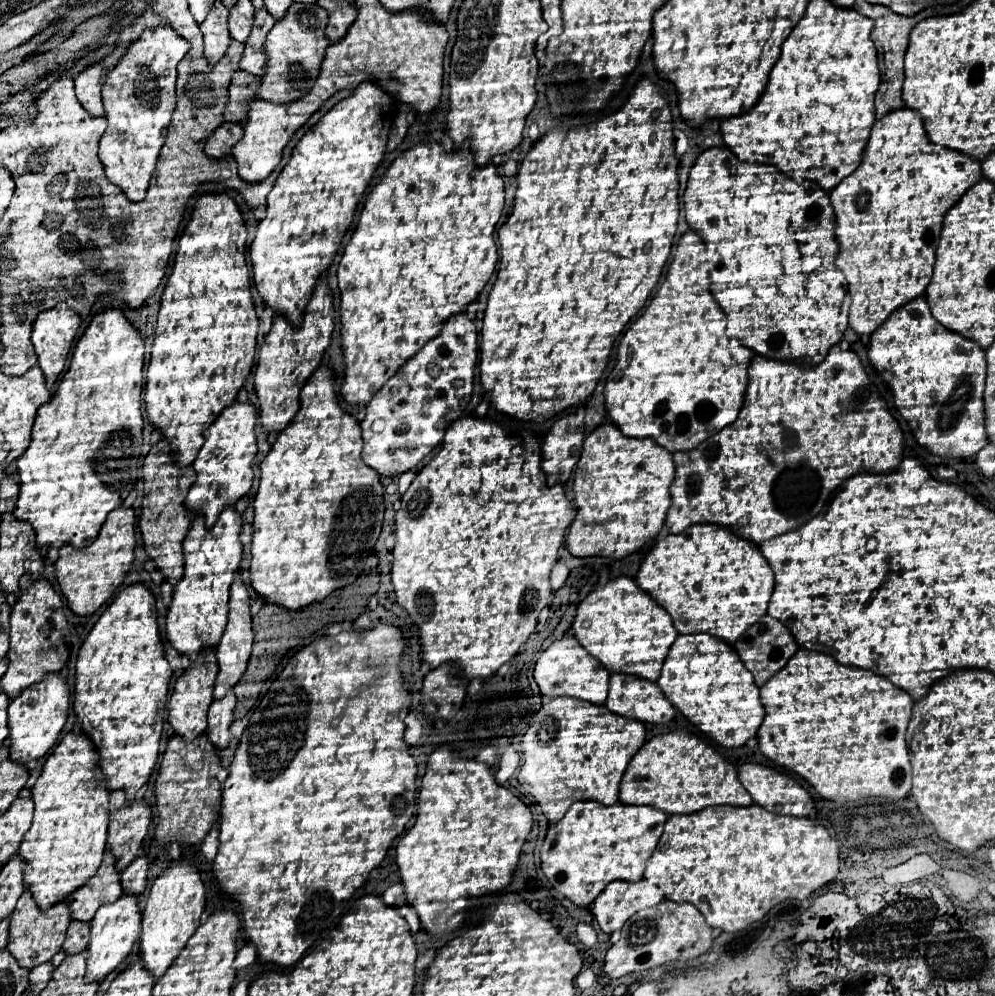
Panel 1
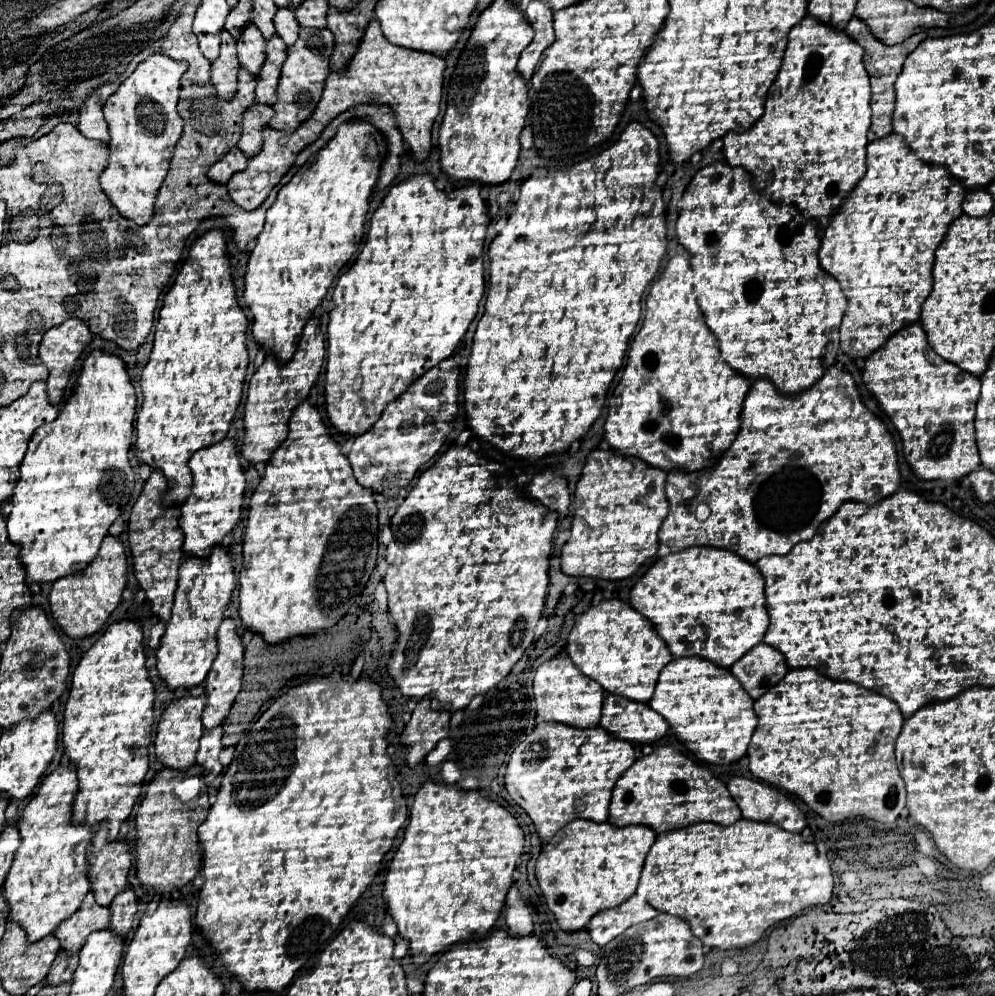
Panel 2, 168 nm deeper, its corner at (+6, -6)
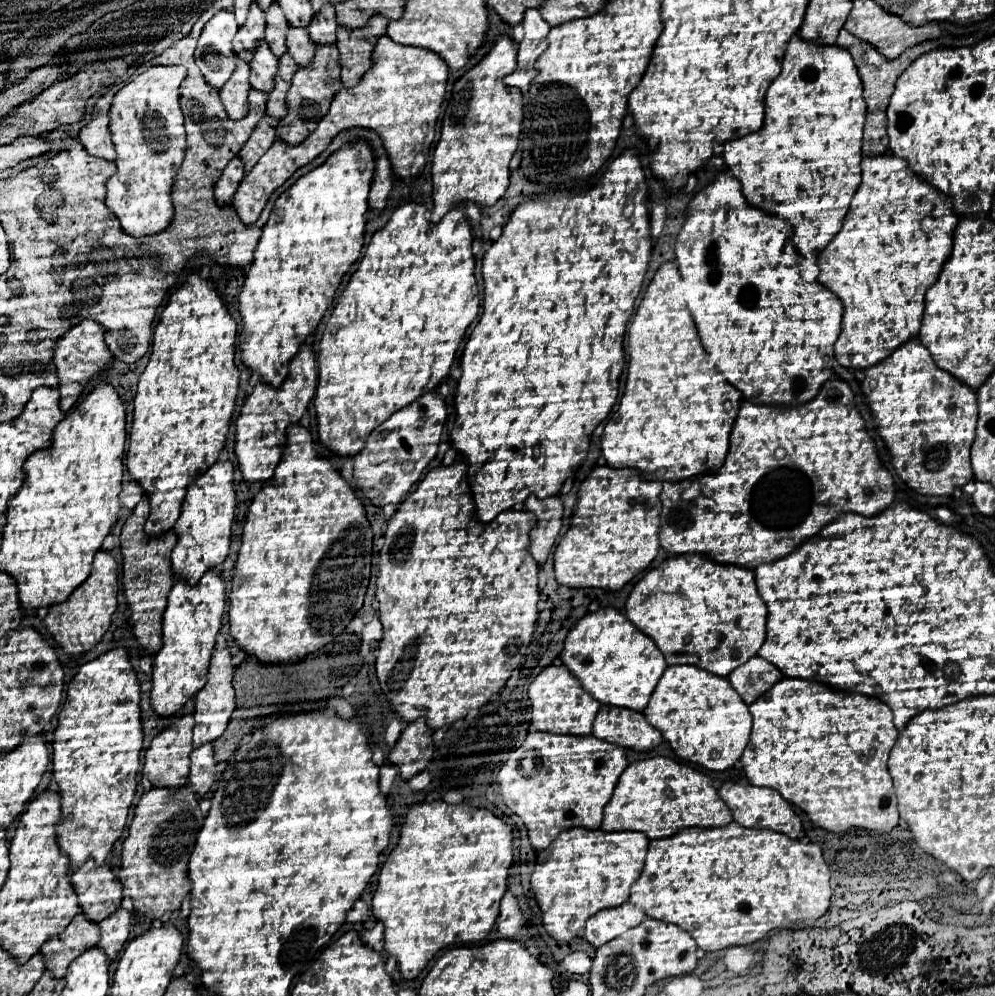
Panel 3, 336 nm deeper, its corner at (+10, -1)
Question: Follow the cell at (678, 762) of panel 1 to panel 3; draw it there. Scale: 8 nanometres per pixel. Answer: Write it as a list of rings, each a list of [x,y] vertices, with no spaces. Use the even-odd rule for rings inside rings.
[[[655,756],[627,766],[621,774],[613,798],[605,806],[601,830],[643,832],[649,840],[659,840],[683,828],[717,828],[727,826],[731,820],[731,810],[719,798],[709,776],[679,760]]]

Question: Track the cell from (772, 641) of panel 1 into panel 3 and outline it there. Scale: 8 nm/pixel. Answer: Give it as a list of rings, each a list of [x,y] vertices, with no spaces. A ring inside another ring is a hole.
[[[759,656],[751,658],[743,666],[739,666],[739,670],[733,670],[729,674],[731,686],[739,692],[739,696],[743,698],[745,704],[755,702],[781,678],[783,678],[783,674],[779,674],[779,670],[775,666],[771,666],[767,660],[763,660]]]

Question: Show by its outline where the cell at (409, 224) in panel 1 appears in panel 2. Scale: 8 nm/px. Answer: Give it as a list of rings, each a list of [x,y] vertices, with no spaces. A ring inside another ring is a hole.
[[[421,173],[421,175],[411,175],[407,179],[403,179],[401,183],[393,185],[389,189],[389,193],[383,197],[381,205],[377,207],[377,211],[371,217],[369,223],[369,231],[367,231],[367,241],[363,241],[361,251],[355,259],[355,263],[337,279],[335,291],[333,291],[333,309],[329,313],[329,327],[327,327],[327,381],[325,381],[325,409],[327,409],[327,417],[333,423],[333,427],[341,433],[347,435],[361,435],[363,431],[371,429],[375,419],[379,419],[383,407],[387,407],[387,403],[391,403],[391,399],[397,399],[399,393],[405,391],[405,387],[409,383],[413,383],[419,375],[423,375],[423,371],[435,367],[439,361],[443,361],[445,357],[449,357],[457,343],[463,339],[469,323],[473,321],[473,317],[477,315],[477,307],[479,301],[483,297],[485,291],[485,277],[483,277],[483,241],[485,241],[485,233],[489,227],[489,207],[483,201],[483,197],[479,195],[481,185],[479,183],[469,183],[465,187],[453,189],[453,191],[439,191],[435,187],[435,177],[429,173]]]

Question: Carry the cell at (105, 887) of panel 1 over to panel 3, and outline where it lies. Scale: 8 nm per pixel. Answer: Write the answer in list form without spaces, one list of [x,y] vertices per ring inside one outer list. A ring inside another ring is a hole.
[[[77,914],[63,934],[43,944],[41,954],[45,958],[45,968],[53,978],[65,978],[69,964],[91,946],[97,946],[97,940],[99,926],[95,922],[87,922],[83,914]]]

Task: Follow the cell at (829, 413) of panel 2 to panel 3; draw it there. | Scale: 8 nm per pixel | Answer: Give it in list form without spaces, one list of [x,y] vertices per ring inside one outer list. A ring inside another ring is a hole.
[[[829,380],[823,384],[821,392],[811,400],[811,404],[803,404],[799,408],[775,408],[775,406],[755,406],[753,402],[743,402],[741,410],[735,418],[733,430],[731,430],[731,446],[729,446],[729,454],[725,464],[711,474],[705,476],[697,476],[685,482],[663,482],[663,492],[661,492],[661,530],[659,530],[659,542],[661,548],[665,552],[669,552],[671,556],[683,556],[683,554],[703,554],[707,558],[711,558],[717,564],[731,564],[731,566],[741,566],[747,570],[755,570],[759,564],[765,562],[775,562],[785,558],[787,554],[791,554],[797,546],[801,546],[805,540],[813,538],[815,534],[821,532],[821,528],[825,528],[827,524],[835,522],[841,514],[853,512],[853,514],[861,514],[861,516],[877,516],[883,510],[887,510],[891,506],[895,498],[895,488],[893,488],[893,478],[889,474],[889,470],[883,468],[883,464],[879,462],[877,450],[875,450],[875,442],[871,440],[871,436],[865,430],[865,422],[861,418],[861,414],[855,408],[855,400],[853,400],[853,392],[849,388],[847,382],[843,380]],[[689,486],[697,486],[699,492],[695,494],[687,494],[683,492],[689,490]]]

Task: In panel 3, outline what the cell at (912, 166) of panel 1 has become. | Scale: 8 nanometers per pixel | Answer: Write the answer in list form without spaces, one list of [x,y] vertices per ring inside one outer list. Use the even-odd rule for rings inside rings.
[[[883,154],[883,156],[869,156],[863,158],[861,162],[863,168],[863,182],[859,184],[857,194],[851,200],[851,208],[849,214],[845,216],[843,228],[841,232],[827,244],[827,248],[823,252],[819,252],[817,264],[821,268],[819,274],[819,282],[831,290],[841,302],[843,302],[843,330],[835,342],[835,358],[841,366],[845,368],[857,368],[857,370],[865,370],[869,366],[875,366],[879,362],[883,362],[893,350],[897,350],[899,346],[903,346],[905,342],[909,342],[911,338],[917,338],[919,328],[921,328],[921,318],[923,318],[923,308],[925,308],[925,292],[937,282],[939,272],[943,268],[943,264],[947,262],[947,258],[951,256],[951,248],[953,248],[953,230],[959,222],[959,218],[955,218],[955,214],[951,214],[951,200],[947,200],[947,196],[939,194],[939,190],[935,190],[929,182],[919,182],[915,178],[915,174],[911,174],[911,170],[907,170],[907,162],[903,162],[901,158],[895,158],[893,154]]]

